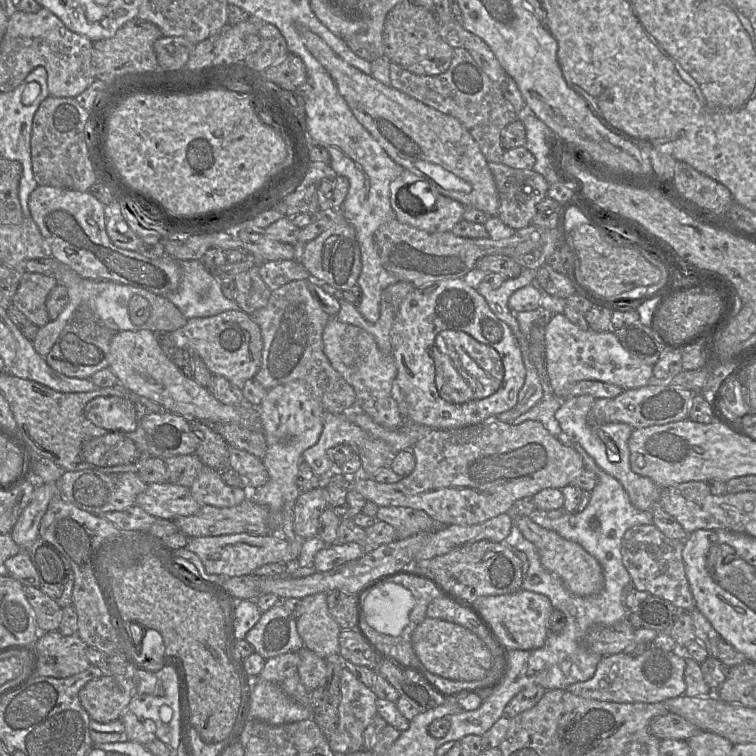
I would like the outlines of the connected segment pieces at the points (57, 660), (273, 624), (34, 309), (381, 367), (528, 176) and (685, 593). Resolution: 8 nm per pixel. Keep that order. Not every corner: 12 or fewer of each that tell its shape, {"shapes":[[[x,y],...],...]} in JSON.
{"shapes":[[[40,632],[35,676],[61,679],[91,666],[78,635]],[[282,601],[245,639],[265,660],[304,647]],[[24,272],[11,303],[34,325],[50,321],[52,275]],[[330,317],[323,351],[355,394],[389,396],[391,354]],[[489,163],[499,218],[532,224],[549,183],[532,169]],[[629,528],[622,561],[633,587],[696,608],[684,541]]]}

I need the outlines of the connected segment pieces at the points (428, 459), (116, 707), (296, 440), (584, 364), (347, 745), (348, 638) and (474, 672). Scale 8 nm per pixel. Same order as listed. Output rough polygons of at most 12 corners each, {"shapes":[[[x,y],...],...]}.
{"shapes":[[[539,421],[433,429],[378,507],[475,525],[585,469]],[[109,673],[78,693],[91,720],[121,718],[133,694],[128,676]],[[307,385],[268,390],[258,410],[269,478],[248,491],[280,513],[296,502],[303,452],[325,413]],[[563,313],[545,326],[547,376],[564,399],[583,380],[631,390],[653,366],[614,332]],[[346,667],[341,671],[334,753],[362,749],[378,698]],[[341,629],[344,661],[376,669],[377,652],[354,629]],[[426,617],[412,635],[431,673],[478,681],[492,655],[470,630]]]}

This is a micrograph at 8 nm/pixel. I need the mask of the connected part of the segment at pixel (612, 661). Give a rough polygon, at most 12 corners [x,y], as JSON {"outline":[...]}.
{"outline":[[603,656],[576,696],[657,703],[683,696],[686,656]]}

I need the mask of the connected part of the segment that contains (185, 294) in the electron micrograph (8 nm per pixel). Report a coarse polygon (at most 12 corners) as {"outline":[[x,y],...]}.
{"outline":[[202,260],[178,262],[165,297],[185,319],[239,309]]}

